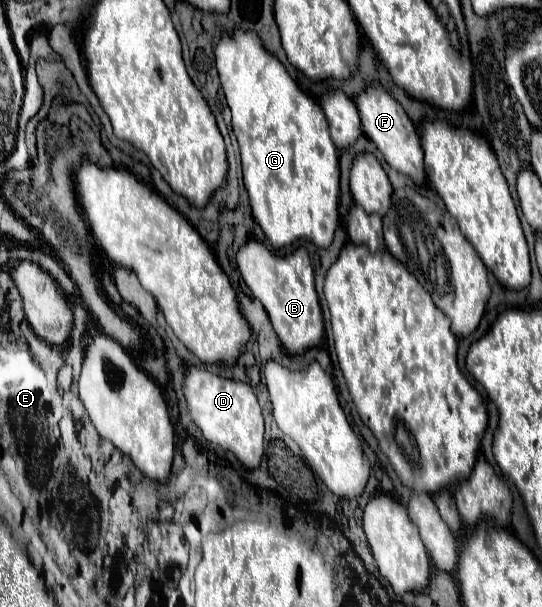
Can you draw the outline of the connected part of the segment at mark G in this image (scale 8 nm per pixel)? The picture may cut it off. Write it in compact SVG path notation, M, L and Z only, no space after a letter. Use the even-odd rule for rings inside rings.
M236 30L232 36L220 38L214 46L214 54L224 96L232 110L232 128L240 144L244 186L250 196L254 220L260 224L274 250L280 250L298 238L306 238L318 248L328 248L340 222L340 166L339 152L330 140L320 104L298 88L282 62L266 52L260 40L250 32Z

